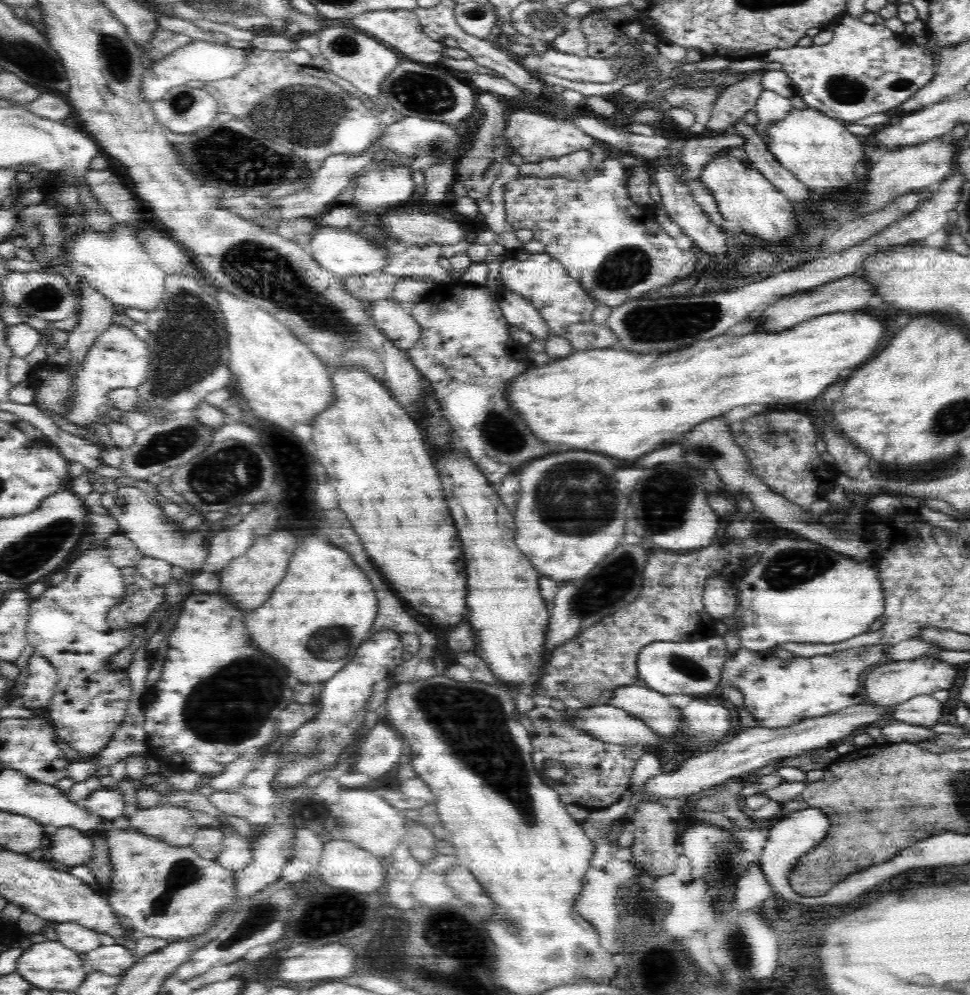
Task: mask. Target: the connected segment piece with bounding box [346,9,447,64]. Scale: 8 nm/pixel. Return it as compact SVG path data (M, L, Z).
M394 9L394 10L377 10L368 11L357 14L346 20L347 24L352 24L354 28L372 34L378 41L395 49L400 56L408 56L410 60L416 62L425 62L426 64L436 63L438 60L443 60L445 50L447 49L442 41L435 41L419 28L418 17L416 13L409 10Z

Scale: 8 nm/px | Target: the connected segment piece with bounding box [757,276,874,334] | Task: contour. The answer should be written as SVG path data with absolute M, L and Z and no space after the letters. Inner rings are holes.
M848 276L848 278L840 278L840 280L830 281L823 285L820 291L805 291L785 295L784 297L772 302L771 305L760 314L760 322L762 326L758 328L758 332L764 334L774 334L778 330L789 330L791 327L797 326L798 322L804 322L806 319L814 318L822 314L830 314L833 312L846 312L846 310L858 310L864 304L870 302L870 298L874 296L870 292L872 288L860 278L860 276Z

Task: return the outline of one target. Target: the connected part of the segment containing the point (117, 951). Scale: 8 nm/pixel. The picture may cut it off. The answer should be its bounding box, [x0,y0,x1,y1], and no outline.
[86,944,139,976]

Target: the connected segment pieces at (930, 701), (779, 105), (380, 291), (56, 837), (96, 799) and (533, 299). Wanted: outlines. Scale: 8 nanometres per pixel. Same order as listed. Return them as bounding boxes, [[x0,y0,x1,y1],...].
[[894,695,942,727],[754,92,793,138],[344,271,398,303],[47,826,92,868],[77,787,128,822],[500,252,597,337]]

